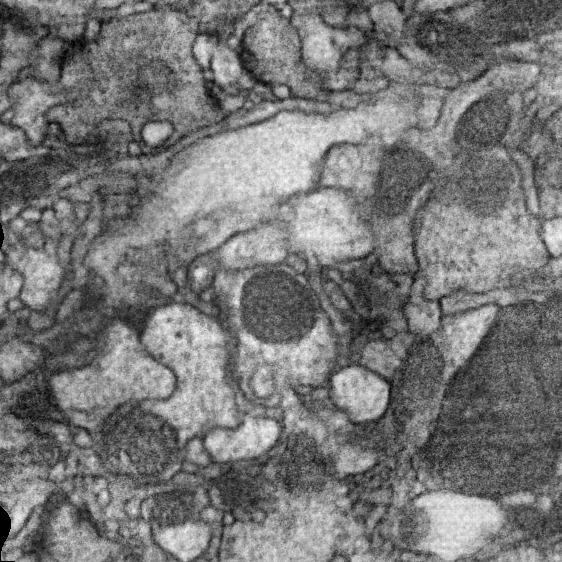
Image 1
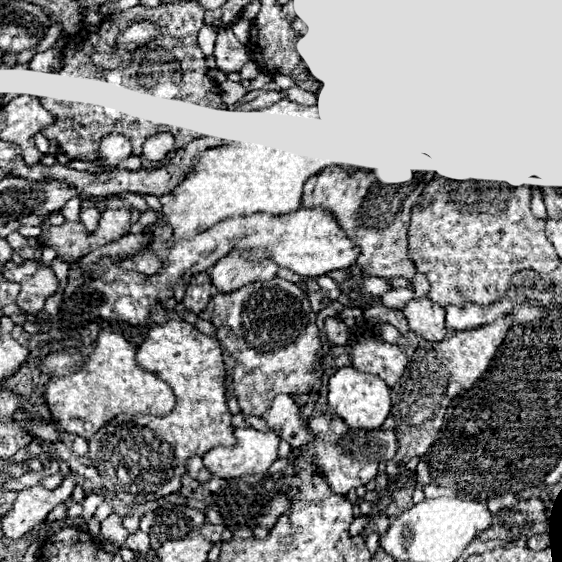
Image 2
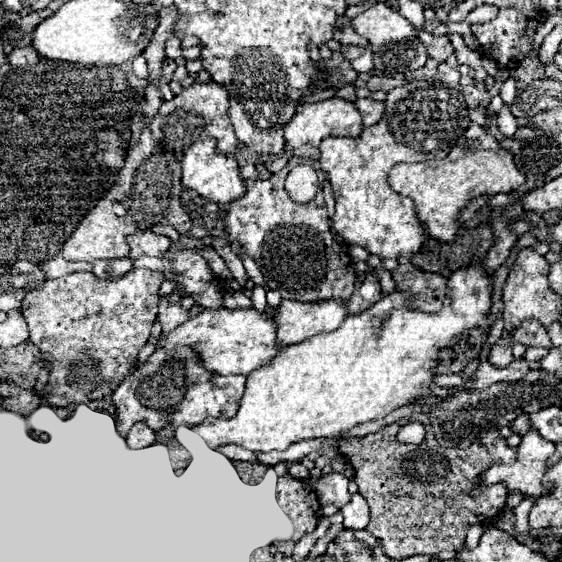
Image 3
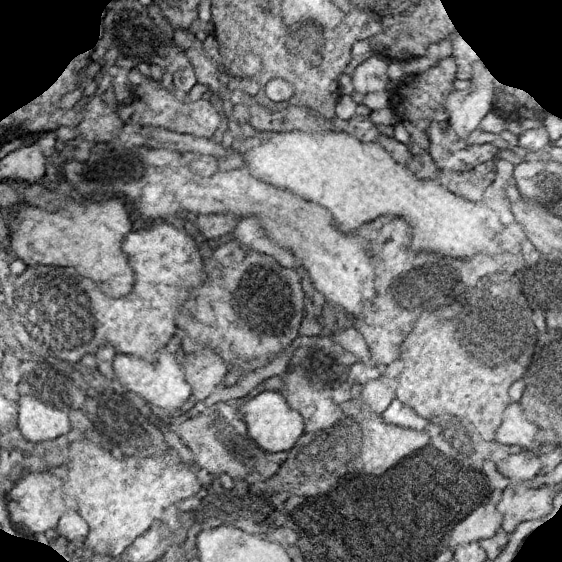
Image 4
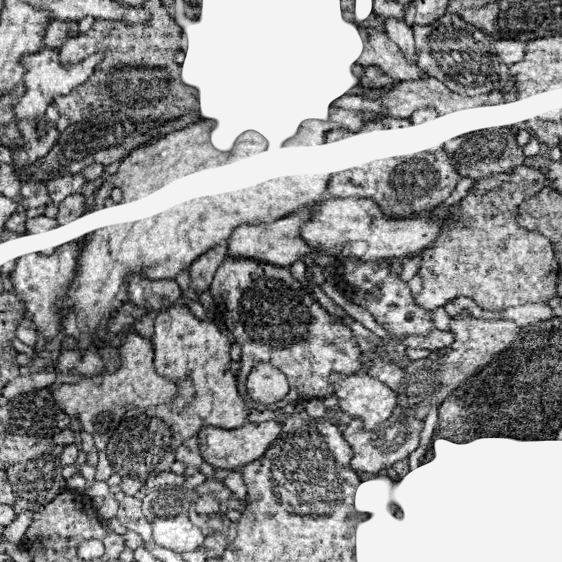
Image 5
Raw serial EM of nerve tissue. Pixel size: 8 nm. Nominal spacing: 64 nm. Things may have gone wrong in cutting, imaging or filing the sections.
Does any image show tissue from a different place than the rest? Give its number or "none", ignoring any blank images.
none

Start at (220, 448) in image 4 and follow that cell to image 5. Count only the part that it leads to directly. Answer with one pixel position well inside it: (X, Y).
(397, 440)

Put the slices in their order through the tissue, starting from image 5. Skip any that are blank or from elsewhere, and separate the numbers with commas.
5, 3, 1, 2, 4

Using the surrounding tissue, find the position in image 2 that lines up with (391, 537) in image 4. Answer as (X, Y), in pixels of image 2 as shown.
(526, 422)

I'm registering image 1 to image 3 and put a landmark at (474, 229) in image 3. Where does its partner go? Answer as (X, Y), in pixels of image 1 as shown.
(95, 331)

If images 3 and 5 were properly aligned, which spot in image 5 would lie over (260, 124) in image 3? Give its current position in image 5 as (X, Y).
(310, 441)

